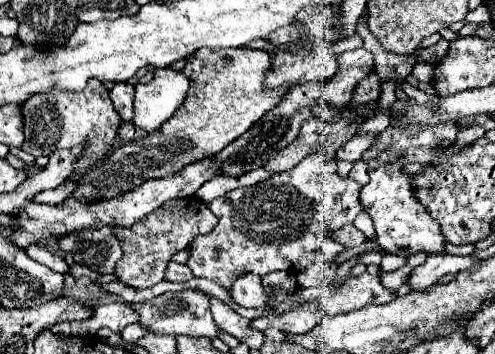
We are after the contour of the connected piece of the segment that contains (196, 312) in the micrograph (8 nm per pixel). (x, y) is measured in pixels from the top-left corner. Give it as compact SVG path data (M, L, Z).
M182 290L182 292L164 292L148 302L132 304L138 312L138 324L150 334L170 334L170 336L206 336L218 338L218 326L210 324L210 304L204 292L200 290Z

